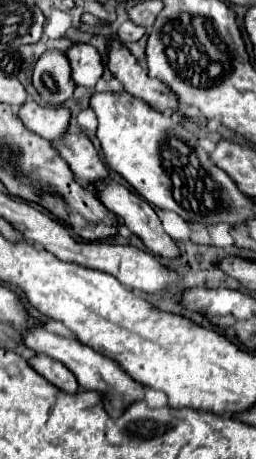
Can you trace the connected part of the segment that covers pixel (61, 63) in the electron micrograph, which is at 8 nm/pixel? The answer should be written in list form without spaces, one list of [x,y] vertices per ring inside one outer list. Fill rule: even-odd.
[[[45,51],[39,57],[33,71],[33,87],[53,107],[71,99],[71,67],[63,51]]]

